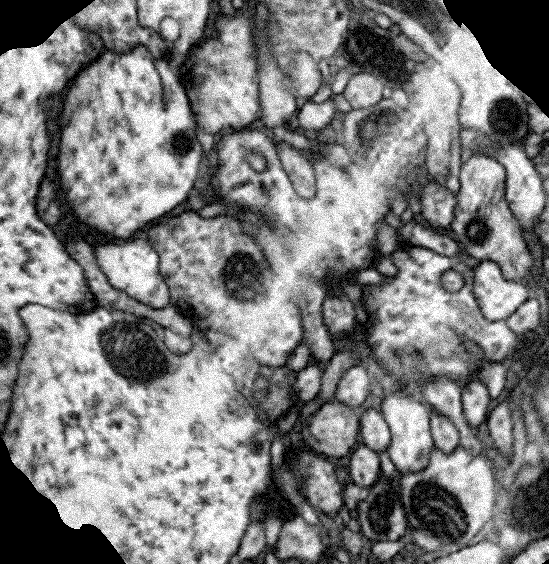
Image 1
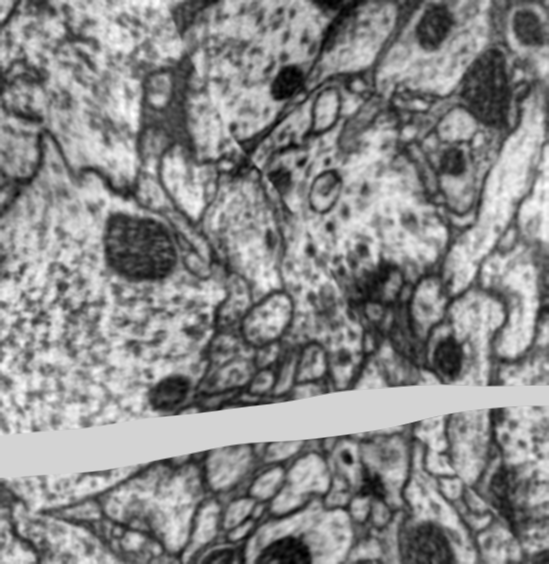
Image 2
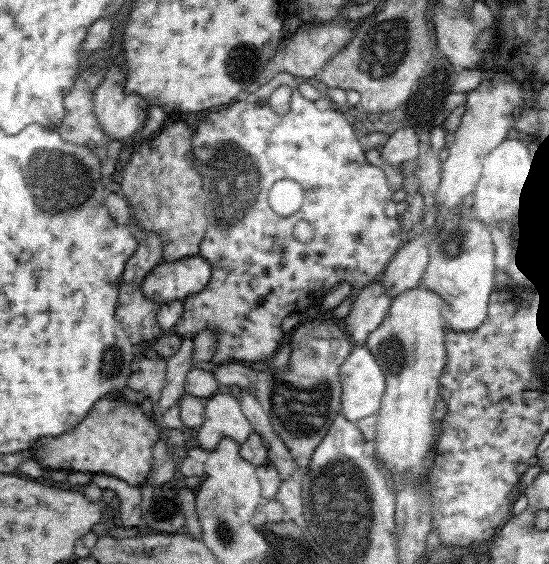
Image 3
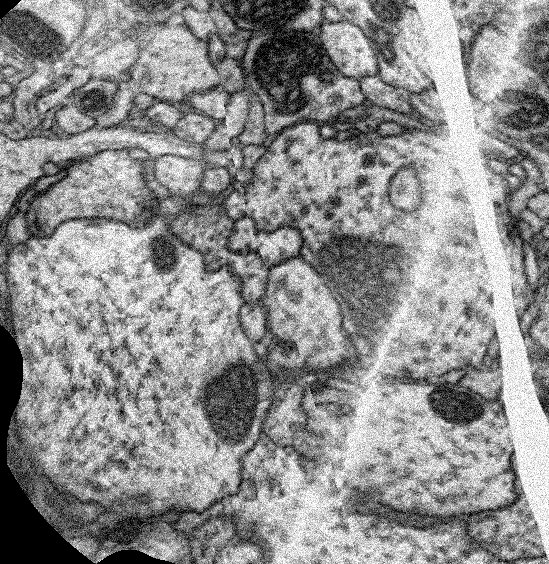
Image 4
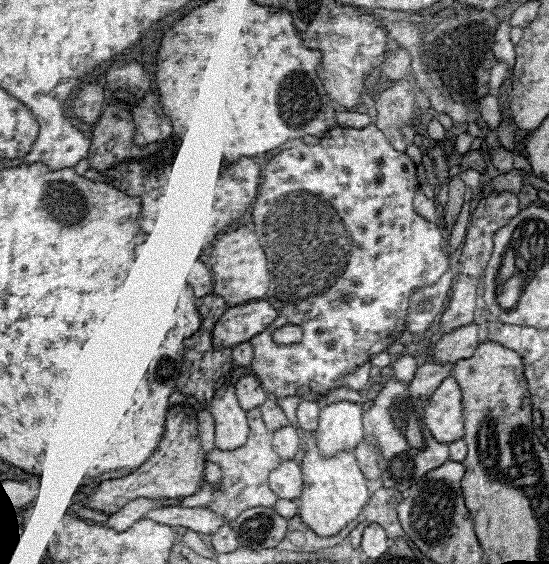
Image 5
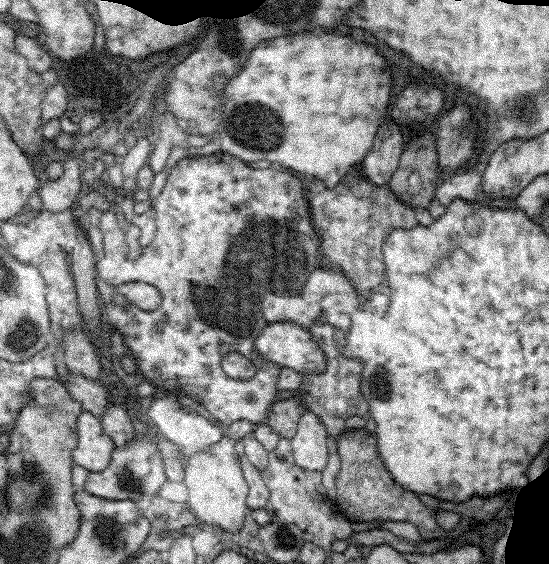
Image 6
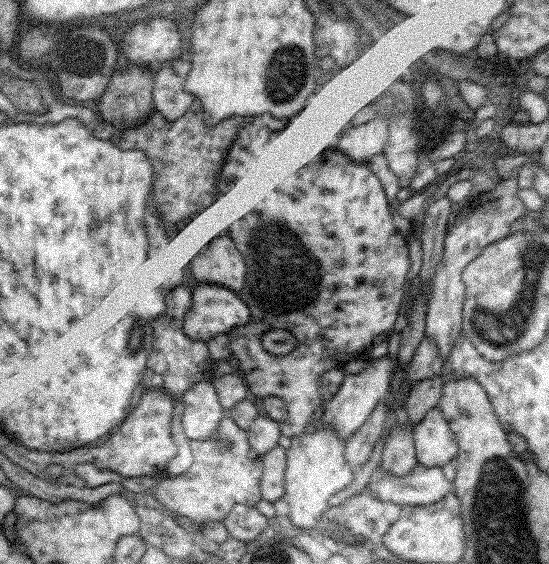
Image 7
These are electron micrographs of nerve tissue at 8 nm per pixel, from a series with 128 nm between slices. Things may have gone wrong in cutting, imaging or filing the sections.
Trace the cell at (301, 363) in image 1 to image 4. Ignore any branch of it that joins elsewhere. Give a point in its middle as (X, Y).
(238, 205)

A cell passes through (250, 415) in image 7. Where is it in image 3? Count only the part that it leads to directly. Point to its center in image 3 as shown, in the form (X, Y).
(199, 383)

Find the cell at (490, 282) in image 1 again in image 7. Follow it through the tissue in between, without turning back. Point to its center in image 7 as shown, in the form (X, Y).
(435, 443)

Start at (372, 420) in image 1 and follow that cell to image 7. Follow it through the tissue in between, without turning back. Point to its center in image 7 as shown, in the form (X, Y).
(264, 435)

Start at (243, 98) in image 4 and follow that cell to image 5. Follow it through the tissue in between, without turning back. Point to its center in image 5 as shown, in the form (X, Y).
(342, 426)

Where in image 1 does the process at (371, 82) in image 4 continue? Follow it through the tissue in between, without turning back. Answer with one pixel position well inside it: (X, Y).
(438, 203)

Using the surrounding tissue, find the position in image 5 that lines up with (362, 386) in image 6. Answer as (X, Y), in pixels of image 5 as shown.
(175, 358)

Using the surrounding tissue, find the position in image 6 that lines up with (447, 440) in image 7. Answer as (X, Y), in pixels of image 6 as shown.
(79, 444)

